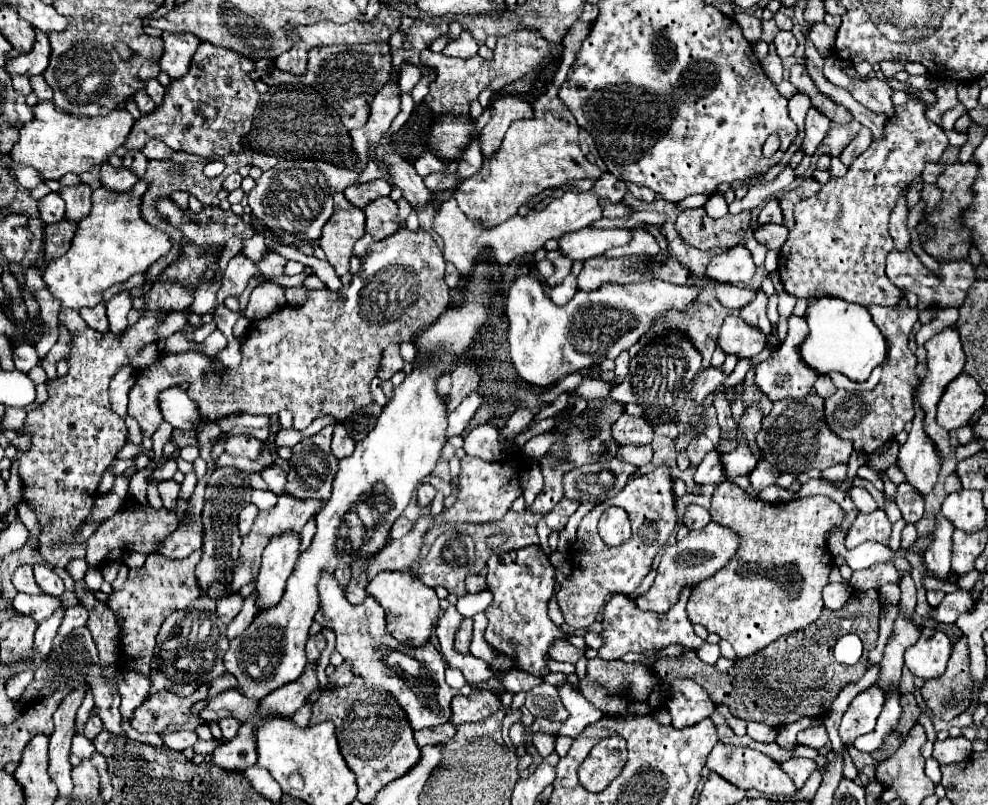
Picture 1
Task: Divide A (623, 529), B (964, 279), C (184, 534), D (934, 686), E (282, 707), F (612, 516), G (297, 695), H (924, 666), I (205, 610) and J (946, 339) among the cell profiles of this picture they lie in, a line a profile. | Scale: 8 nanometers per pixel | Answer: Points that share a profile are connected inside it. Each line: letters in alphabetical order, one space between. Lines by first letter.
A F
B
C
D
E G
H
I
J

